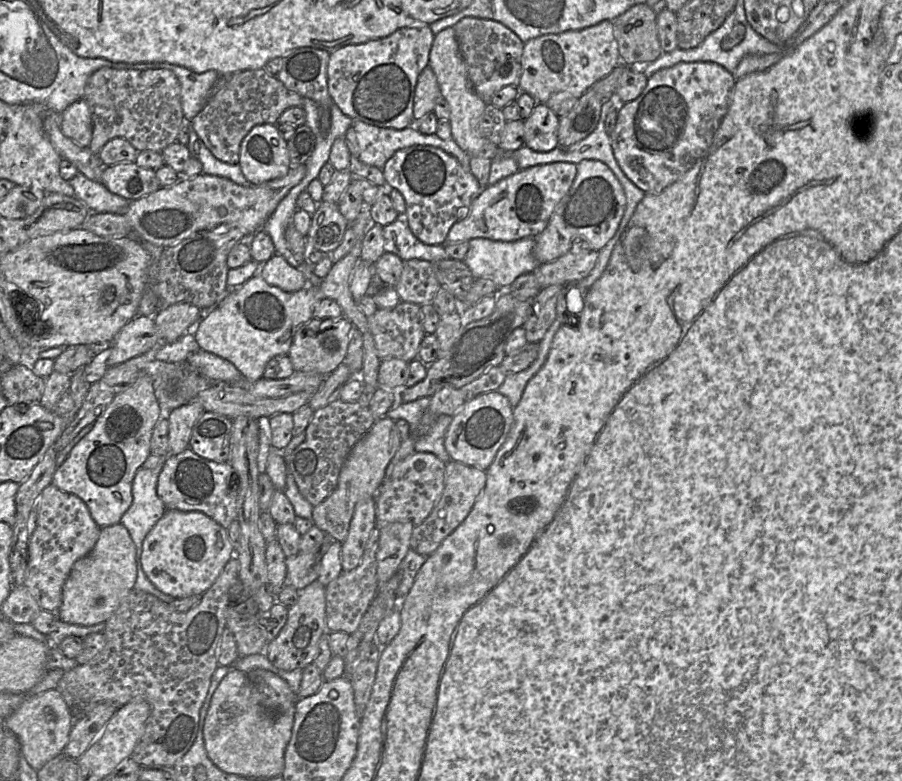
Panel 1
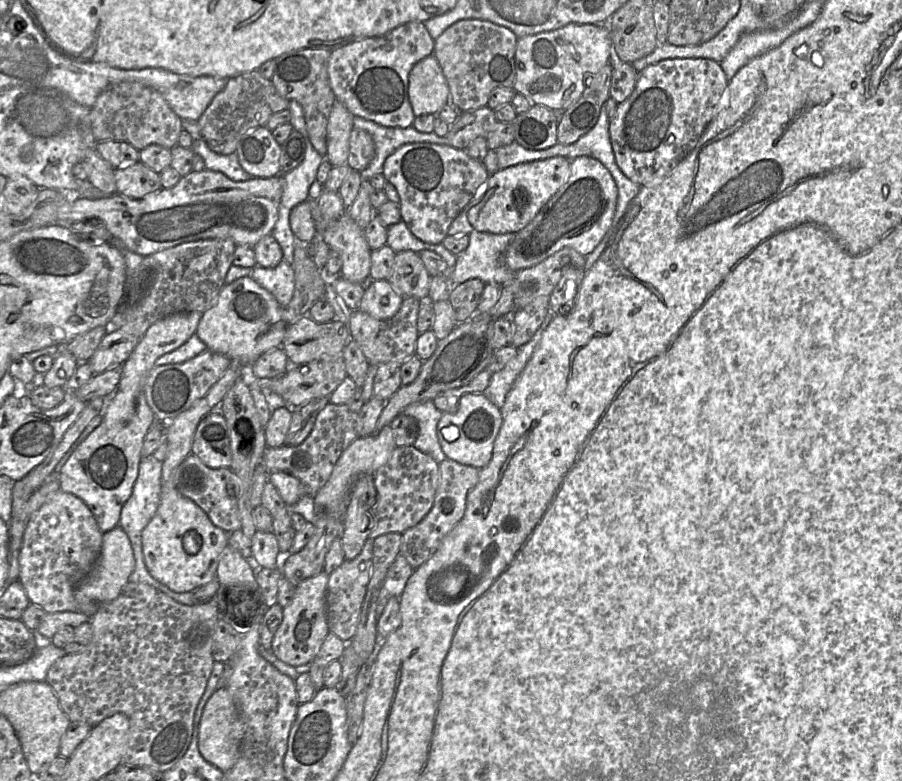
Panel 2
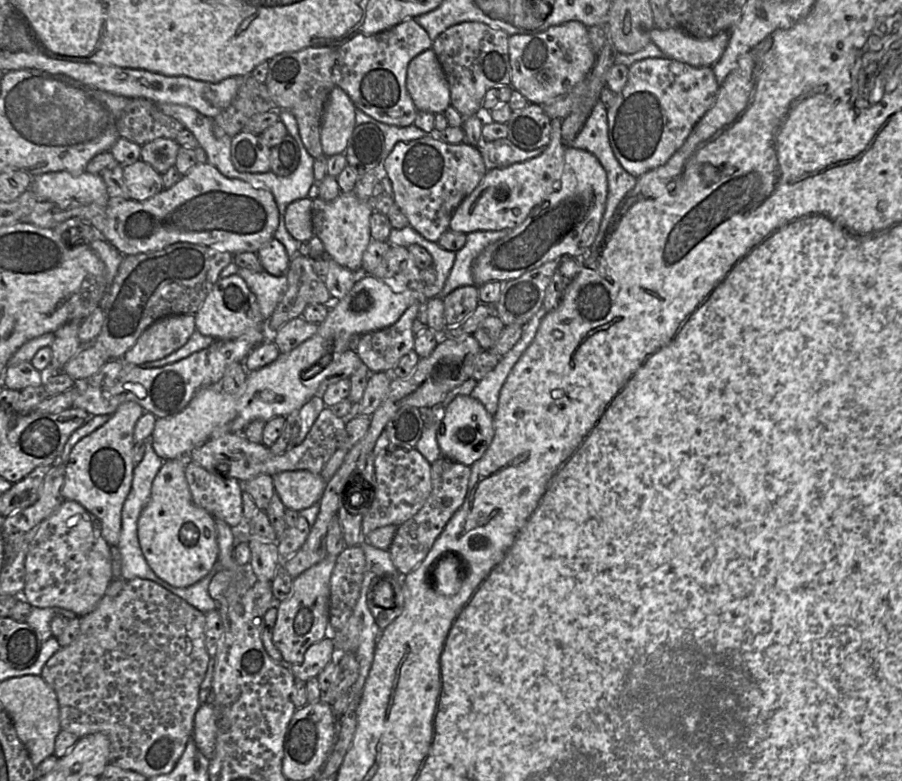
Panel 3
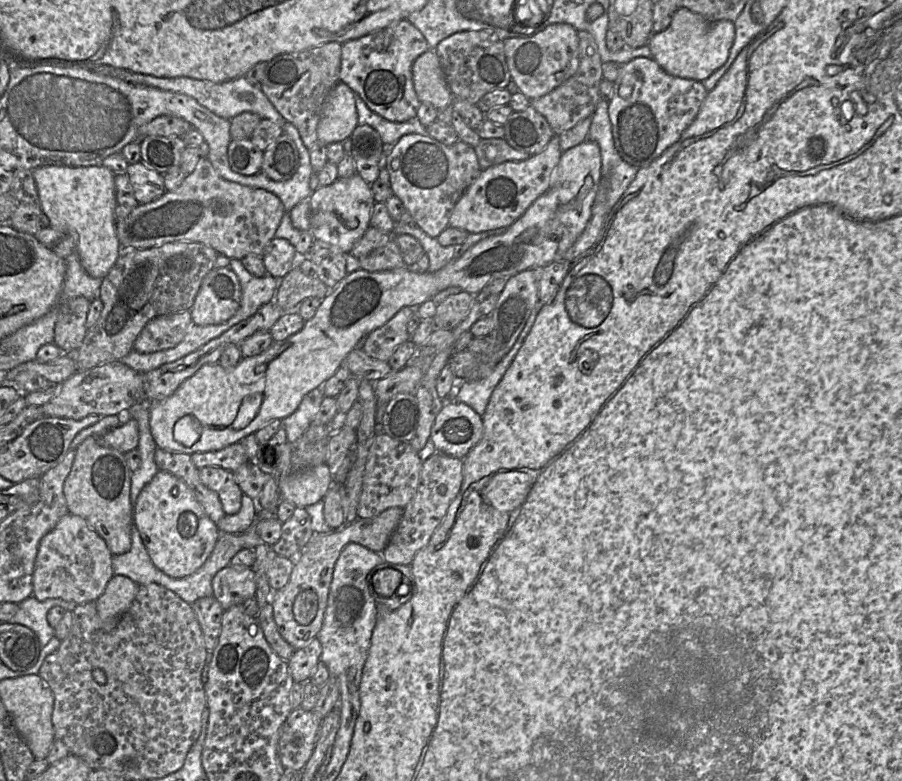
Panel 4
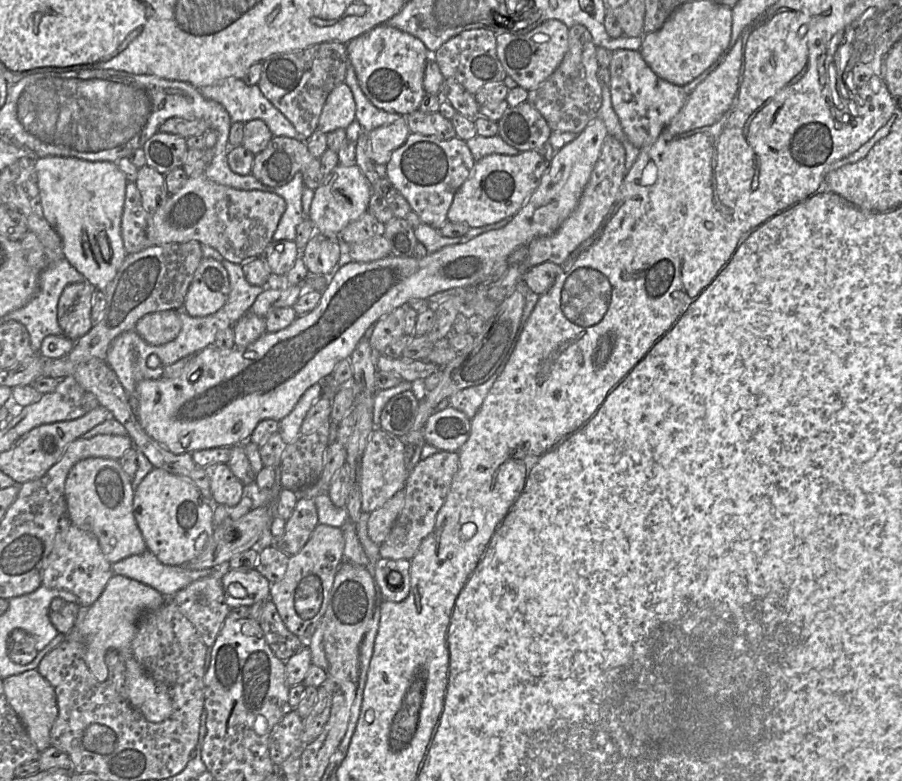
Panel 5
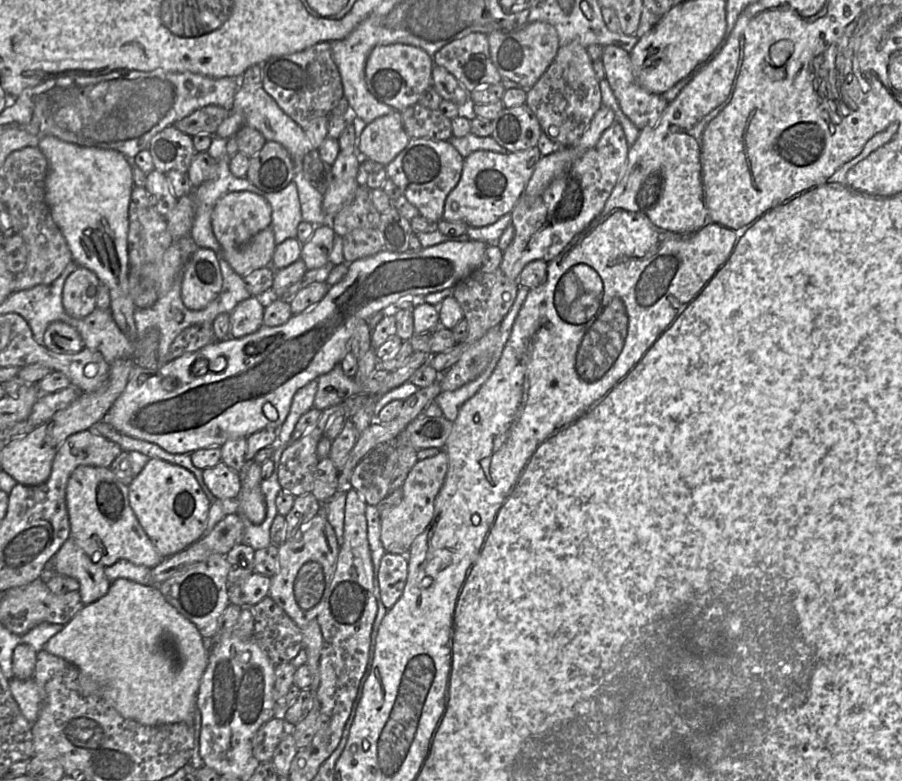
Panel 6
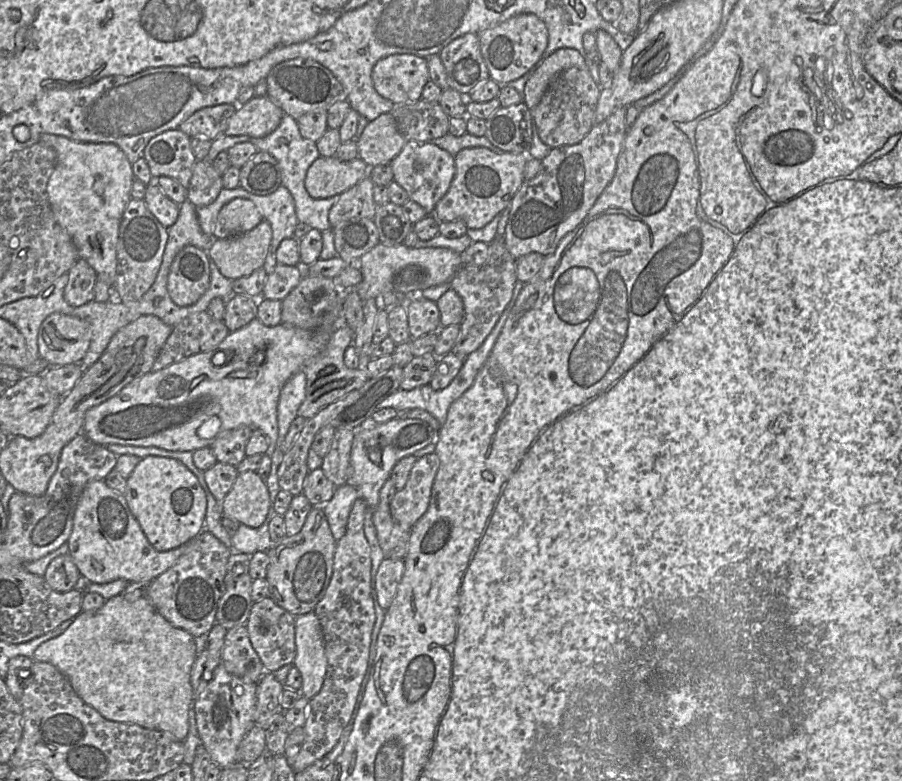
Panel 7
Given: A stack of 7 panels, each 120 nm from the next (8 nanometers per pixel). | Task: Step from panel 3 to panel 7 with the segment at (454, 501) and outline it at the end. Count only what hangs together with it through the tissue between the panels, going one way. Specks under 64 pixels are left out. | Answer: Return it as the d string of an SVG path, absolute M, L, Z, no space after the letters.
M435 452L417 459L405 486L393 496L390 512L402 529L411 530L427 511L439 465Z

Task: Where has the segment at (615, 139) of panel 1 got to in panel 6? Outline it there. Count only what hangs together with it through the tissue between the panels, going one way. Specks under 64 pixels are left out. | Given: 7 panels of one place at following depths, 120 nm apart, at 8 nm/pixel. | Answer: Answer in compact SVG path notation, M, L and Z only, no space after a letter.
M607 45L603 48L602 60L605 78L609 82L622 112L639 130L655 126L669 103L662 95L648 92L637 82L632 71L630 53L621 47Z

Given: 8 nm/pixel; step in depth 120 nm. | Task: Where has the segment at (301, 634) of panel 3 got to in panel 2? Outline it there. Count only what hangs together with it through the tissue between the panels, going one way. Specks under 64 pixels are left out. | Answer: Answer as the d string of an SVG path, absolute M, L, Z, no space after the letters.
M325 571L305 579L295 586L294 597L290 605L282 607L283 619L274 634L271 649L274 655L285 664L293 667L310 664L330 632L326 603L328 581L329 575Z

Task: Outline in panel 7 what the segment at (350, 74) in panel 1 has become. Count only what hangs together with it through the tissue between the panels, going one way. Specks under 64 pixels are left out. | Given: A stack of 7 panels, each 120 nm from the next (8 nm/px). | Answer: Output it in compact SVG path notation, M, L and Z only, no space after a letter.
M407 53L386 56L374 65L372 80L376 91L395 104L417 101L430 80L427 59Z

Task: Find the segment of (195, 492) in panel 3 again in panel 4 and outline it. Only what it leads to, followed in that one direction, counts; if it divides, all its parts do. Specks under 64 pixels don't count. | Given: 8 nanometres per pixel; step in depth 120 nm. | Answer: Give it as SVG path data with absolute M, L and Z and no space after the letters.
M216 466L199 469L199 479L208 489L217 493L226 515L238 513L242 504L240 487L234 480L234 474Z

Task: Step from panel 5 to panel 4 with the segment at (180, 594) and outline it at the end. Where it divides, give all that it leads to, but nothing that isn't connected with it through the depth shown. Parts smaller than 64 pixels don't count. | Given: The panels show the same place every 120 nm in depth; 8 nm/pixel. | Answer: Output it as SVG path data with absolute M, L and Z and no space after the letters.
M214 596L199 598L190 605L202 630L205 647L213 652L222 630L222 618L225 610Z

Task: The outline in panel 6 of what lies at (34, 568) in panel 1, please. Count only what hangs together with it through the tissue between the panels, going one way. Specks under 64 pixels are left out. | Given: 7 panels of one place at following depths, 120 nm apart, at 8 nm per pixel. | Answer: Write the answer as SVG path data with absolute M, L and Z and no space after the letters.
M70 537L52 557L52 572L78 581L78 592L84 606L104 597L111 584L104 567L94 564Z

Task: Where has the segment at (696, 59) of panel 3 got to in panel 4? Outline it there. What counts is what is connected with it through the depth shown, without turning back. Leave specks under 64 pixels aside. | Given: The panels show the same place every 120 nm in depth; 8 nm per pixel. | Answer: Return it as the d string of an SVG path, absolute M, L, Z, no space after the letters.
M687 8L677 10L669 27L653 33L648 41L652 58L669 75L703 81L726 61L735 38L734 23L727 20L708 22Z

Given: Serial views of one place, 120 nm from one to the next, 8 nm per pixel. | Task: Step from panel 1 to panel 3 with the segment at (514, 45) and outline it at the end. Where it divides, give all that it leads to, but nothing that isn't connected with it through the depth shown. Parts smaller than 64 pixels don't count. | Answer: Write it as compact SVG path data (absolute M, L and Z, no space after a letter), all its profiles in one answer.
M462 22L447 28L432 44L450 89L450 105L463 118L483 115L486 92L495 87L511 85L511 65L508 53L509 35L482 22Z

